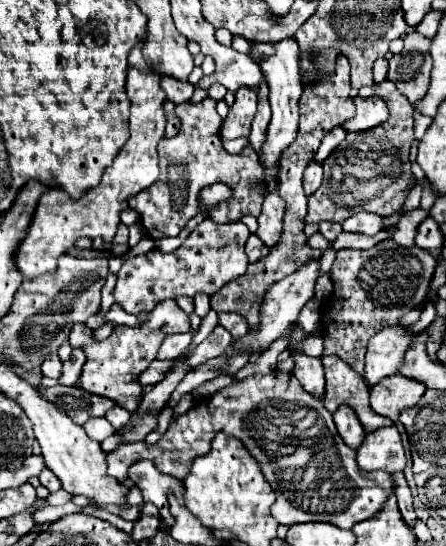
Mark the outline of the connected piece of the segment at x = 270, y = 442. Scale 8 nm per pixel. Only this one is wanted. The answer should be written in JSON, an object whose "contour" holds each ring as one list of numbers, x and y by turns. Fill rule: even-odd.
{"contour":[[271,372,265,376,251,376,247,380,235,382,217,394,213,394,207,400,201,400,199,406,193,406,187,414,179,416,175,422,171,422,169,430,161,436,161,440,153,446,147,446,145,442,139,444,121,444,117,450,107,454,107,473,117,480,127,478,127,468,141,458,153,460,155,468,163,474,169,474,177,480,183,480,187,472,191,470,191,464,197,456,203,456,211,448,211,440,217,432,231,434,239,438,245,448,253,454,253,458,259,462,263,468,263,474,271,488,277,494,277,500,271,508,273,518,279,524,293,526,293,524,303,524,303,522,329,522,339,528,351,528,357,522,369,520,377,516,387,498,395,494,395,480,389,472,361,472,357,462,355,462,355,450,351,450,347,444,343,444,341,436,337,434,337,428,333,424,331,412,325,410,321,400,315,400,313,396,307,396,299,380,289,374,289,372]]}

